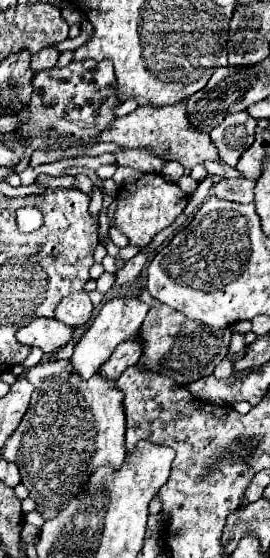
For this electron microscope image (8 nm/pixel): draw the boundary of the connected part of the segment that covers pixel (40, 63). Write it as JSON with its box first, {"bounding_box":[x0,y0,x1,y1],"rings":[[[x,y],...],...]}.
{"bounding_box":[32,46,60,72],"rings":[[[48,46],[48,48],[40,50],[38,54],[32,56],[32,70],[38,72],[38,70],[44,70],[44,68],[56,66],[58,56],[60,56],[60,52],[58,52],[54,46]]]}

